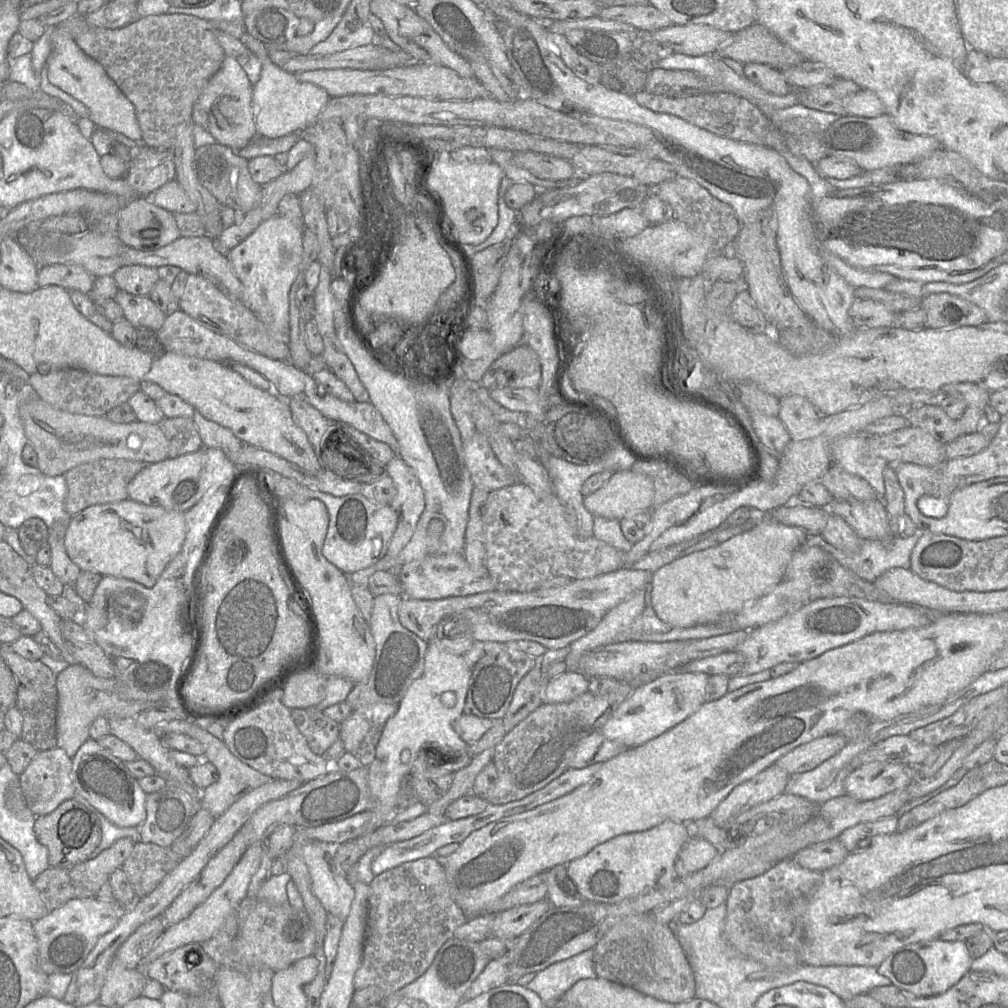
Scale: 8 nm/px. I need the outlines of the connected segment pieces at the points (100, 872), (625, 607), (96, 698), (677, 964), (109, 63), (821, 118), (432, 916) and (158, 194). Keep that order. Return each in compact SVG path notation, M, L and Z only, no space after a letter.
M123 837L103 850L95 858L74 865L69 869L69 876L74 888L74 898L97 898L109 876L123 866L129 857L135 841Z
M645 588L635 591L627 599L610 609L602 618L600 623L586 635L572 642L569 653L565 657L568 671L578 671L578 661L584 654L608 644L622 643L627 641L640 641L629 638L629 629L636 619L643 613L645 608L651 607L645 603Z
M81 664L69 665L56 678L57 687L57 715L56 738L58 748L63 749L72 758L81 745L90 738L89 730L97 717L109 718L136 718L142 711L151 706L165 702L149 702L121 698L117 694L117 680L95 676Z
M652 913L628 915L618 920L596 943L594 949L594 968L598 978L631 987L656 999L678 1004L695 997L695 978L681 942L674 928L662 924Z
M179 13L141 17L117 29L87 23L87 28L74 41L101 64L132 102L142 132L141 143L156 149L173 147L177 127L192 119L193 105L226 56L211 21Z
M797 103L793 107L778 110L774 121L784 133L799 137L796 140L788 136L788 147L793 154L805 157L815 165L827 156L823 146L823 133L839 117L841 116L810 109Z
M433 856L404 863L378 876L375 876L374 880L370 884L370 895L367 907L366 935L362 952L362 961L354 976L354 987L355 990L360 990L367 986L375 985L380 987L385 992L385 996L403 988L423 975L432 964L436 954L444 943L449 939L452 939L455 930L459 926L465 924L469 919L469 917L465 915L463 910L453 900L444 868Z
M176 179L151 193L148 201L171 213L192 213L197 210L196 203L188 197Z

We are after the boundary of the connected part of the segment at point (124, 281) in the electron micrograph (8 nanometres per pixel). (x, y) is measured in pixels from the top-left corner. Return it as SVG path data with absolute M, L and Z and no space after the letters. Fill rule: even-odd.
M144 265L122 266L113 278L120 290L132 295L149 296L159 279L157 268Z

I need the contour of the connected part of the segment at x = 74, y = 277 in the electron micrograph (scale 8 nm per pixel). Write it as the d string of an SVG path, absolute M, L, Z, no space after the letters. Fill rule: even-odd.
M50 264L38 269L38 286L58 285L66 290L77 290L89 294L95 276L82 266L75 264Z

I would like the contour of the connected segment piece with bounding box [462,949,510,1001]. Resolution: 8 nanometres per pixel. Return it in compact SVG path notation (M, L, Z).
M507 949L503 955L489 961L485 969L465 992L462 1001L473 999L492 988L507 983L509 967L510 957L509 949Z

